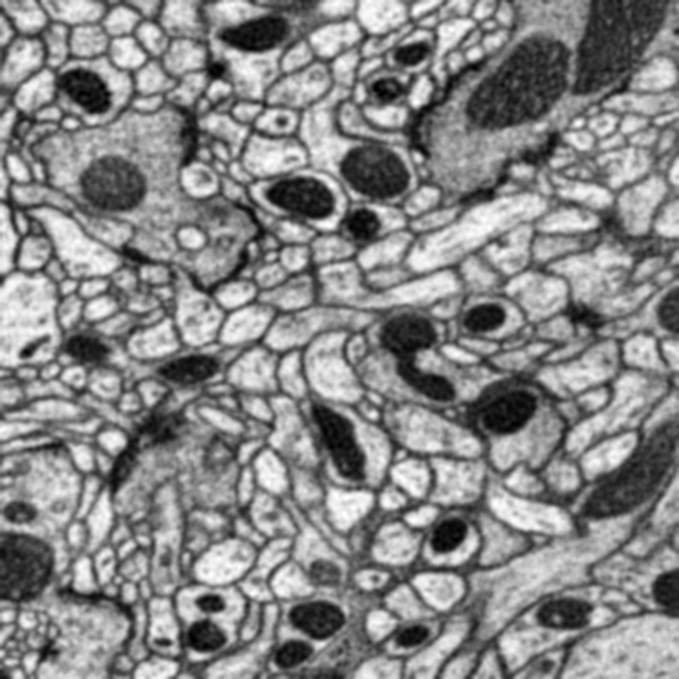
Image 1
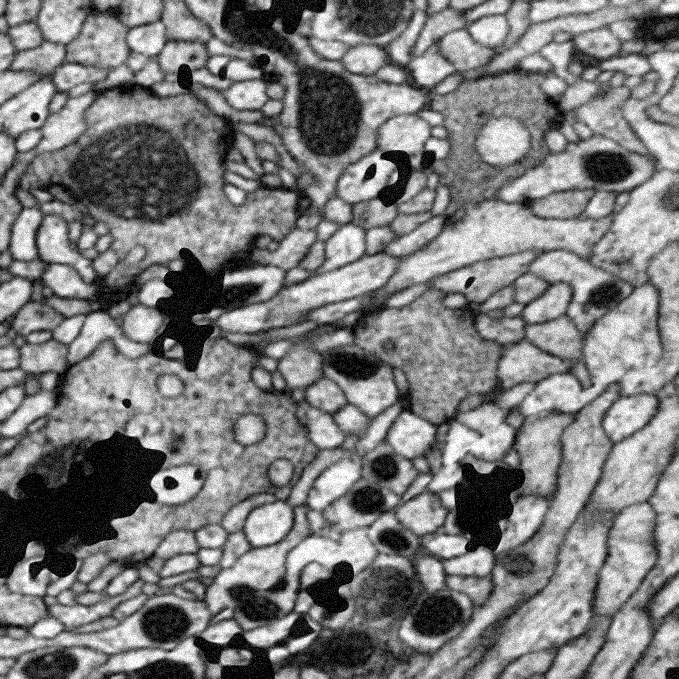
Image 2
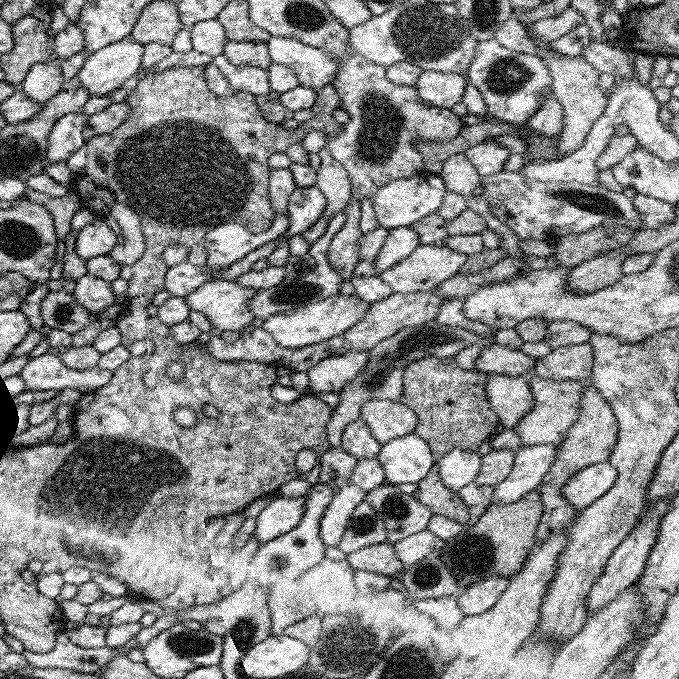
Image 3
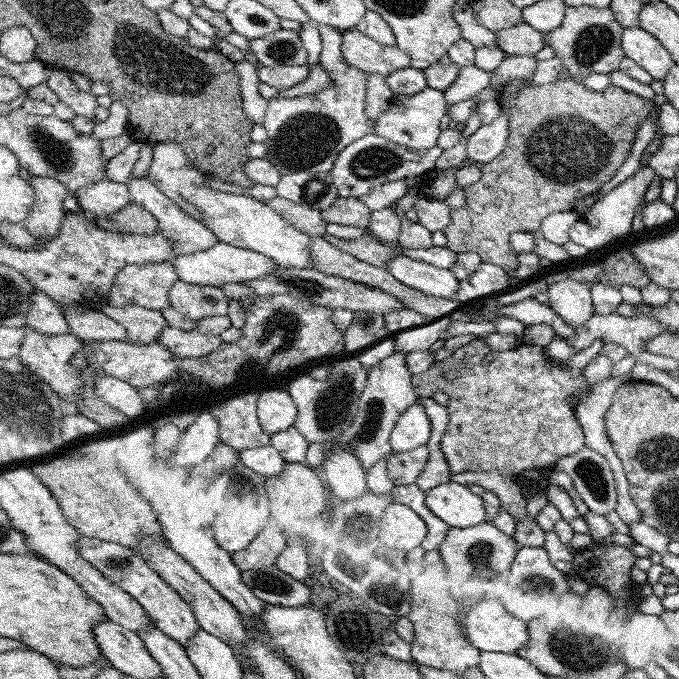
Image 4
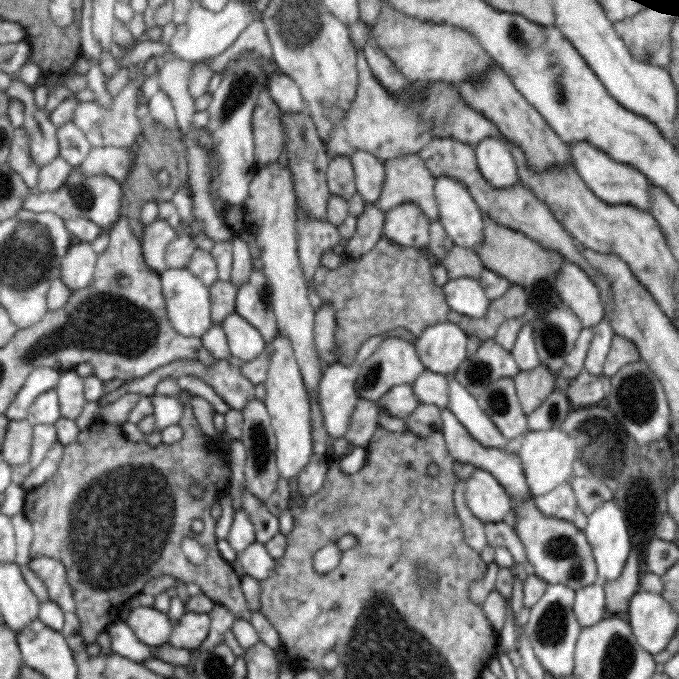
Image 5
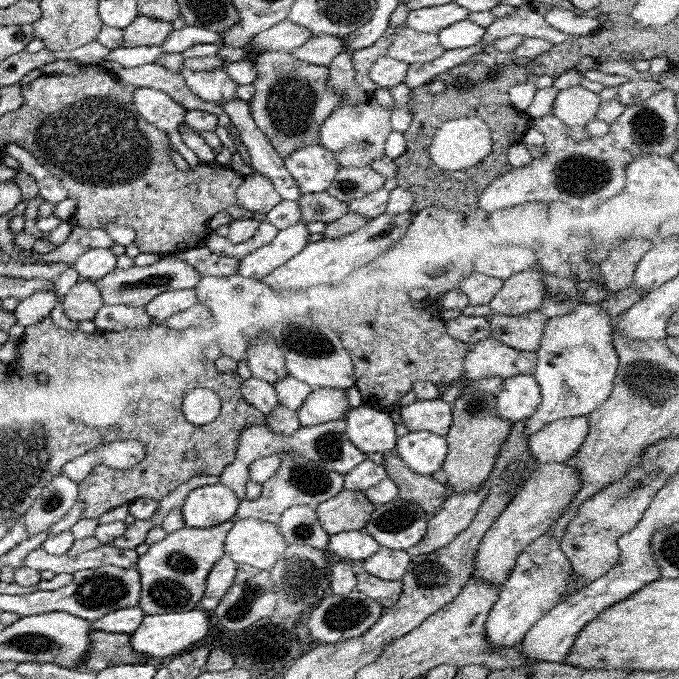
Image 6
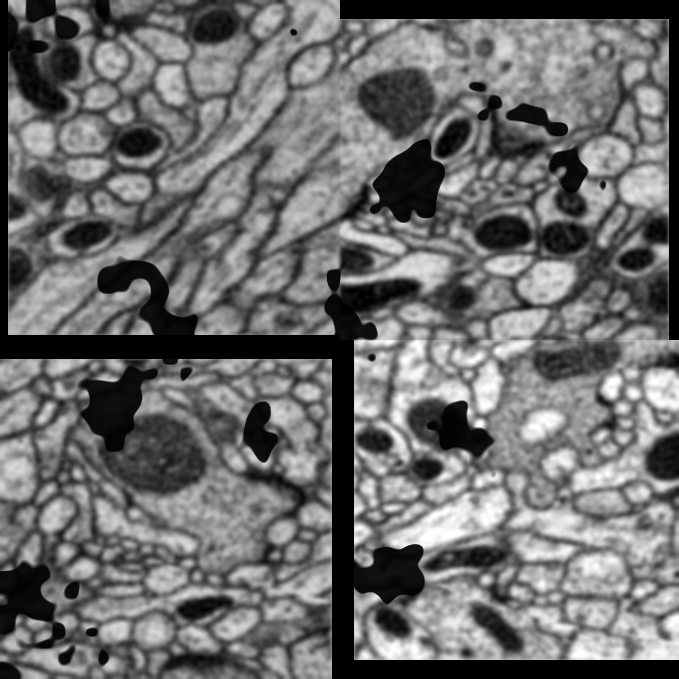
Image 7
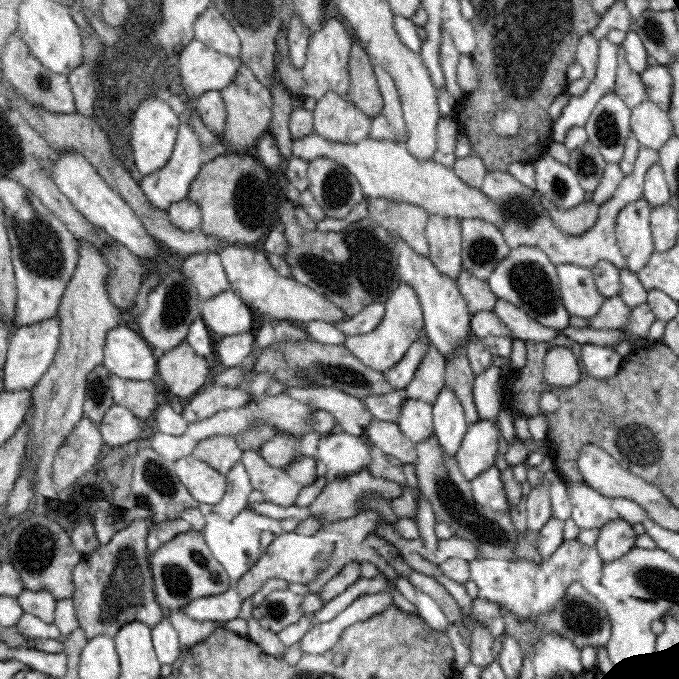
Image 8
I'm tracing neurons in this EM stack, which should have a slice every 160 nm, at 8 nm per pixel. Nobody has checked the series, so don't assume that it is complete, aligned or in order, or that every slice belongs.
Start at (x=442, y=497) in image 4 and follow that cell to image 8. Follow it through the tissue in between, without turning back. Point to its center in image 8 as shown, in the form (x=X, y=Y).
(x=231, y=536)

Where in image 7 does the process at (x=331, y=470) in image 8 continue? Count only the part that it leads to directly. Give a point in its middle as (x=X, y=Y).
(x=649, y=100)

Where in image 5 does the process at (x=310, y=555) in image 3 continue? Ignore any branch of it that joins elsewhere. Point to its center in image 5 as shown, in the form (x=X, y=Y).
(x=507, y=467)

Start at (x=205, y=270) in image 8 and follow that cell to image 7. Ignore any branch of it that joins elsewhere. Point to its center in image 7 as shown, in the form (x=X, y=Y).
(x=143, y=66)

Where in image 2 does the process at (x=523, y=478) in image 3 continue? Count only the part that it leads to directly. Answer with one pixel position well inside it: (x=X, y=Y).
(x=557, y=395)

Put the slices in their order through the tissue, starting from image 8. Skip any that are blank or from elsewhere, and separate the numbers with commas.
8, 1, 4, 7, 6, 2, 5, 3

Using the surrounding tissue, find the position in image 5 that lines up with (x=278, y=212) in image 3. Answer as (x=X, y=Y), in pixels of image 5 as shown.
(x=175, y=437)

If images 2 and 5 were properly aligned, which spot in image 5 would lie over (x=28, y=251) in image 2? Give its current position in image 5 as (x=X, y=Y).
(x=159, y=652)

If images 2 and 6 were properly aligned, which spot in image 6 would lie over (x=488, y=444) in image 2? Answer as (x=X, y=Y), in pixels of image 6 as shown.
(x=410, y=451)

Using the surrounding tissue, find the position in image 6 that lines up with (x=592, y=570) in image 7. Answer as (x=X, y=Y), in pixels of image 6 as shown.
(x=526, y=282)

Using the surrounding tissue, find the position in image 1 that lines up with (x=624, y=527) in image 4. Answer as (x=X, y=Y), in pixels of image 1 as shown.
(x=69, y=588)

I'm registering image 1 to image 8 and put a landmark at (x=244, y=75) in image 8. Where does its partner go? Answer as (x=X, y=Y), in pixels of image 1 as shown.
(x=626, y=347)

